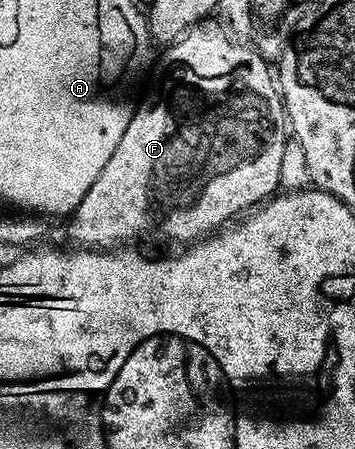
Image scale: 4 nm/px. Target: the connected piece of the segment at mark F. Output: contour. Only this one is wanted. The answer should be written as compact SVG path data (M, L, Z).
M213 20L198 21L176 41L164 46L165 54L158 59L157 66L153 69L153 82L150 83L145 98L136 102L133 117L127 123L127 131L123 131L123 139L119 139L119 147L115 147L111 159L107 159L107 167L103 167L103 171L99 171L99 175L90 180L89 190L81 196L81 202L68 218L69 237L73 240L70 242L81 247L113 247L118 243L133 243L136 237L145 237L148 233L158 233L159 236L170 237L173 241L193 243L220 230L230 219L278 192L281 185L282 149L287 140L287 118L274 70L270 62L268 65L261 58L259 50L232 41L225 34L226 26L220 20Z

